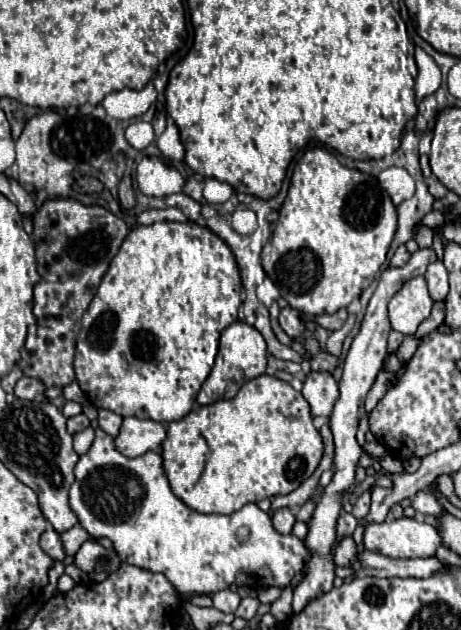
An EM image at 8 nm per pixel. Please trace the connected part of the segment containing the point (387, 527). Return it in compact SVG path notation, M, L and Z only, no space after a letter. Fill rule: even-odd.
M416 518L368 524L362 538L364 550L388 558L428 558L442 544L438 530Z

